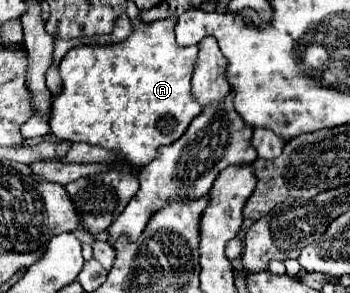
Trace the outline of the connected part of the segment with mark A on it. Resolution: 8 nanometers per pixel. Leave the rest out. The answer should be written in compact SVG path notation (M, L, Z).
M176 18L156 20L150 24L136 20L132 36L120 44L78 46L70 50L58 66L62 88L52 100L50 132L62 140L102 146L104 150L110 150L140 168L156 156L158 146L176 142L188 130L198 112L202 112L202 108L190 94L190 78L198 58L198 46L178 46L174 26Z

